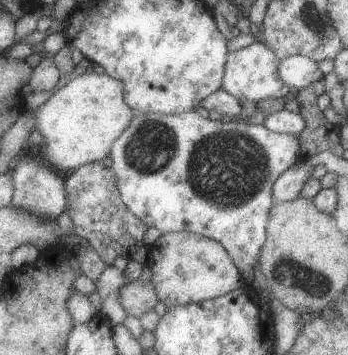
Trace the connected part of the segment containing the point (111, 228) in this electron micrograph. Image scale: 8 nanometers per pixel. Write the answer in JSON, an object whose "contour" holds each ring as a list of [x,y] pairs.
{"contour":[[[106,160],[86,163],[74,169],[67,175],[63,190],[66,204],[63,212],[72,220],[74,233],[88,241],[106,266],[110,266],[116,257],[130,260],[138,249],[144,247],[142,235],[147,227],[124,207],[116,185],[116,175]]]}

